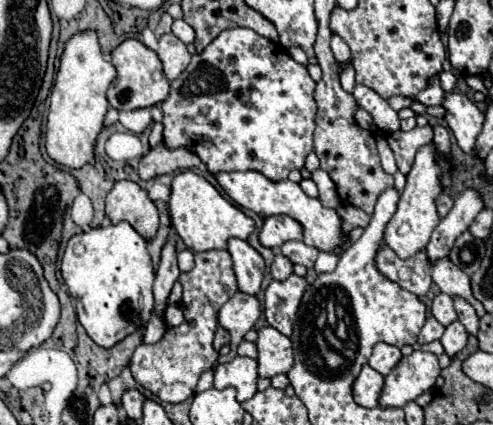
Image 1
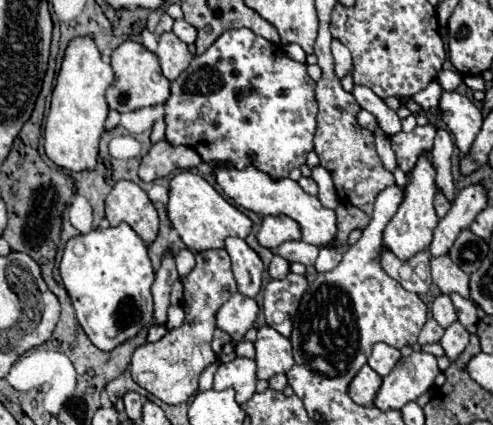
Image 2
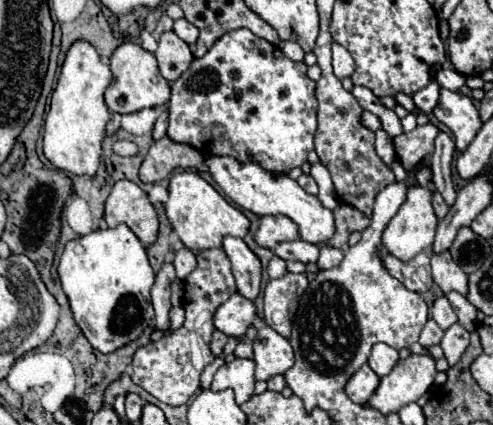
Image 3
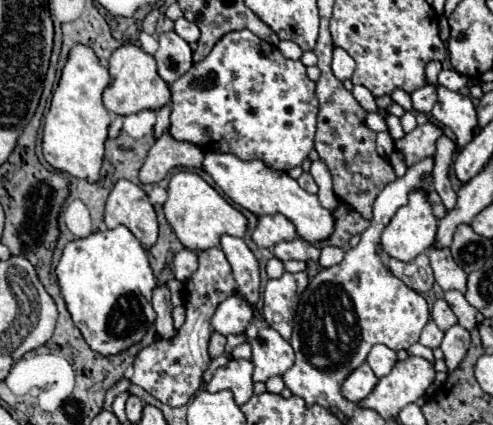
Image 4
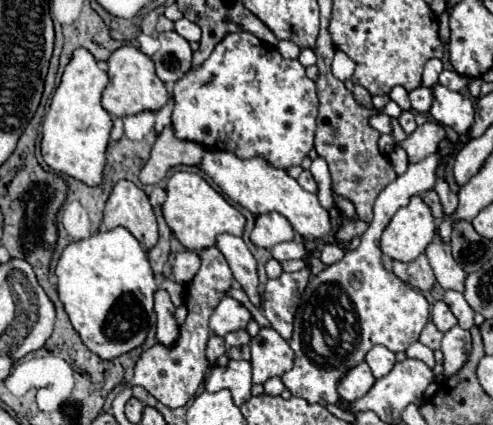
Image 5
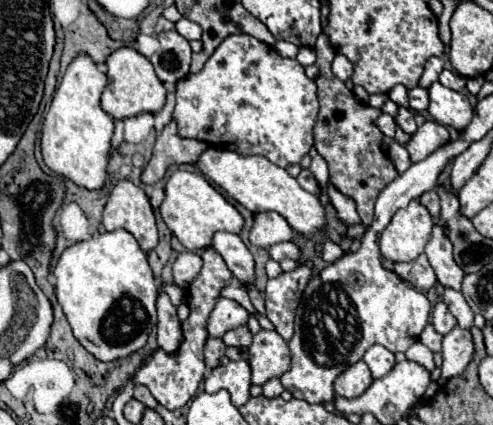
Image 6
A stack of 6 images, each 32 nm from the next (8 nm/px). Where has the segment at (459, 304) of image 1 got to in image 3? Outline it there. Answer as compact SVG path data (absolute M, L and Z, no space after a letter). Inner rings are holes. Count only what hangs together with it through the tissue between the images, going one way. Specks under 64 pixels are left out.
M448 292L446 294L448 300L452 302L454 310L456 310L456 316L458 316L458 322L468 330L468 332L474 332L476 330L476 306L472 306L462 294L458 292Z

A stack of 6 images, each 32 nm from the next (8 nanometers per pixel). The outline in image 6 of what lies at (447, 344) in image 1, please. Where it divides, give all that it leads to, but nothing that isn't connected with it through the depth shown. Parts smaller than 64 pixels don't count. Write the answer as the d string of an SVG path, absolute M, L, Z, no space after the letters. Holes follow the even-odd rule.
M454 326L442 340L444 364L442 364L442 376L438 384L444 384L448 378L458 376L472 360L472 352L474 352L474 344L472 344L470 330Z

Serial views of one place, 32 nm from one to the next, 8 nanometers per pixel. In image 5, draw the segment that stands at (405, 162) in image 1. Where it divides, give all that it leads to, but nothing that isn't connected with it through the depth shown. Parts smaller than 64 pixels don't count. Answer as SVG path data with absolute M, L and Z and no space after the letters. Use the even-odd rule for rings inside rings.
M426 122L426 124L418 126L416 132L408 134L408 138L400 142L400 148L406 150L408 162L414 164L414 162L420 162L426 156L434 154L438 150L440 140L444 140L444 138L446 138L446 132L440 124Z

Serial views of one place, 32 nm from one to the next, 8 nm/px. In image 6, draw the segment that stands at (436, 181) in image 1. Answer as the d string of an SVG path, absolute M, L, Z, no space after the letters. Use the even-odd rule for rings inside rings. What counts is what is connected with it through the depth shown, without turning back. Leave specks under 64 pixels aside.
M412 200L406 208L398 210L392 222L380 236L382 256L390 262L412 262L428 244L434 228L434 218L420 200Z

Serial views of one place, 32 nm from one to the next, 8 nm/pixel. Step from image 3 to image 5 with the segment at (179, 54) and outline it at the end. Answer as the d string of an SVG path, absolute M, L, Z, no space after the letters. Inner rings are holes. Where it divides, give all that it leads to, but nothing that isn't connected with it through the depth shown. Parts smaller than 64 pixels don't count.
M162 32L158 40L160 50L152 56L156 62L156 74L168 88L172 88L172 84L190 70L192 50L190 44L176 32Z

